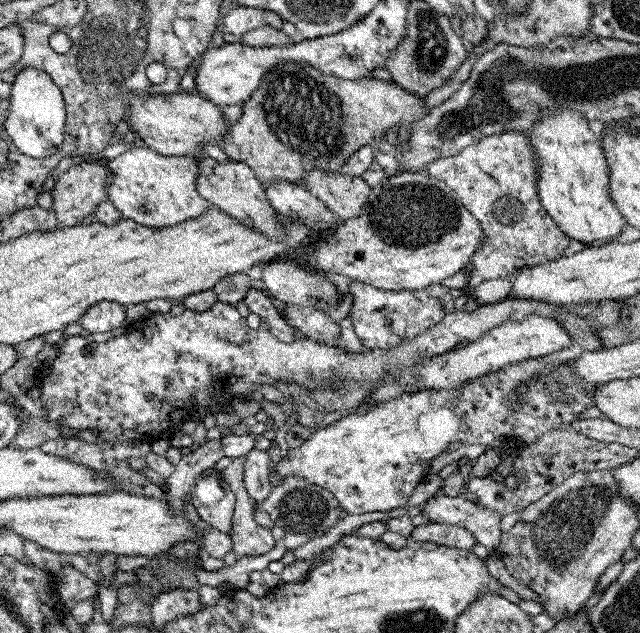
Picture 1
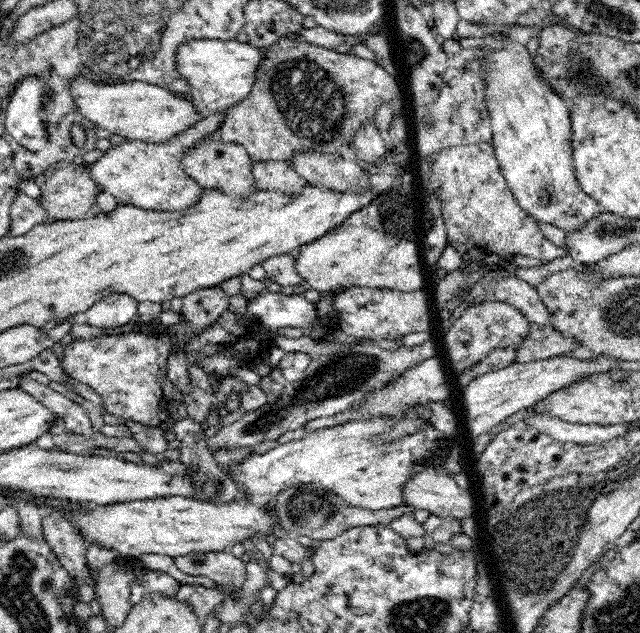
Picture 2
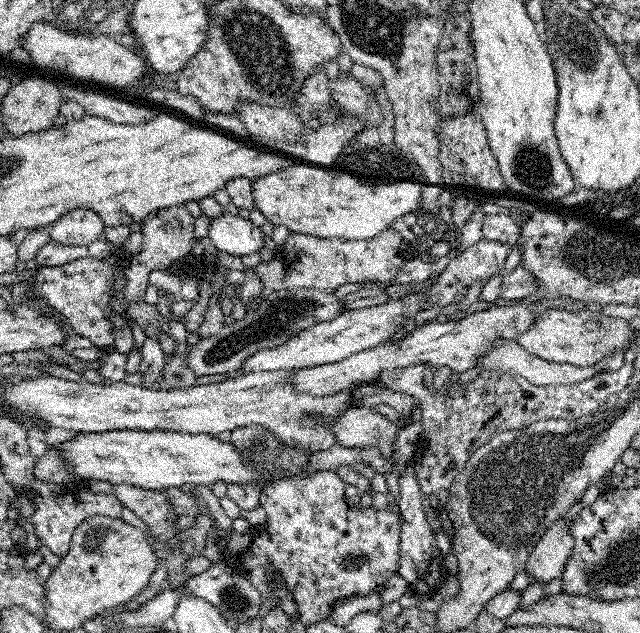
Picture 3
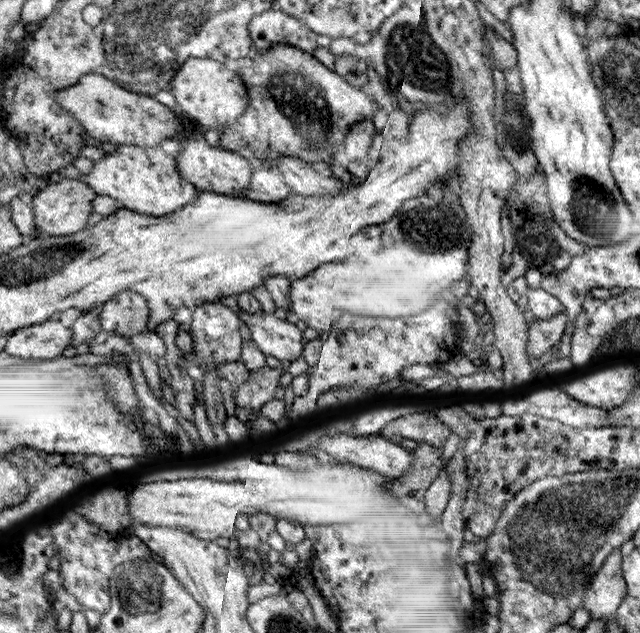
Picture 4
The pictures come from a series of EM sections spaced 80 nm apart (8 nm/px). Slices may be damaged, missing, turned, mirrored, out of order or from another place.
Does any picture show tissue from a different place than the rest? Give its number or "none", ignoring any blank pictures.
none

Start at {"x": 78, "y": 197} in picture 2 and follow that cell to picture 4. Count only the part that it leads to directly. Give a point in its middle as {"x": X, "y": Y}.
{"x": 59, "y": 209}

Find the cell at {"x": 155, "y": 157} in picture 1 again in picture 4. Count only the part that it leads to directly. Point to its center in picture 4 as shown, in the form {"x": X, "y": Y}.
{"x": 145, "y": 181}

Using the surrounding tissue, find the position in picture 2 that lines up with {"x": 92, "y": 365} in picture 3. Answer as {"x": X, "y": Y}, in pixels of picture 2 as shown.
{"x": 133, "y": 441}

